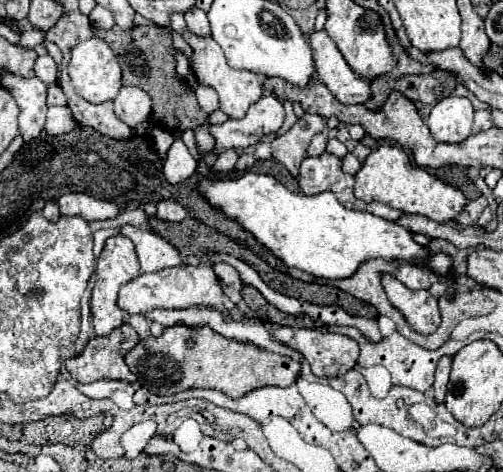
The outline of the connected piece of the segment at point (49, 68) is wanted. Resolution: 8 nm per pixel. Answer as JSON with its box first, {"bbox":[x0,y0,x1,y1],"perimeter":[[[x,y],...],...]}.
{"bbox":[35,55,57,85],"perimeter":[[[51,55],[37,57],[35,65],[41,65],[41,69],[43,69],[43,81],[49,81],[49,85],[55,83],[55,79],[57,79],[57,63],[53,61]]]}

